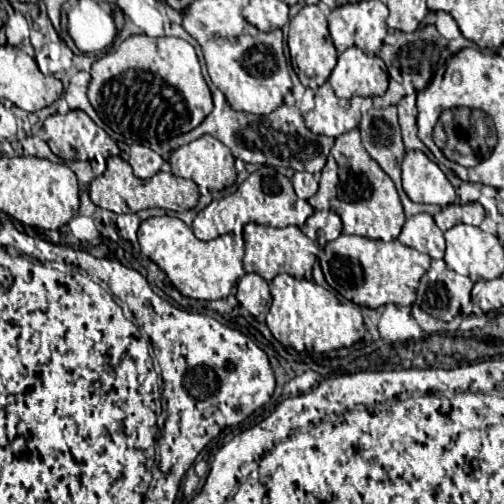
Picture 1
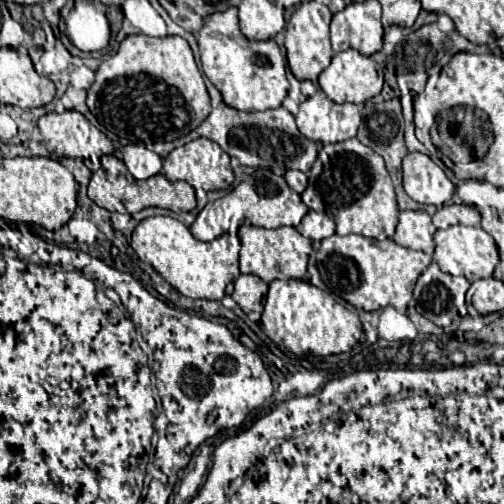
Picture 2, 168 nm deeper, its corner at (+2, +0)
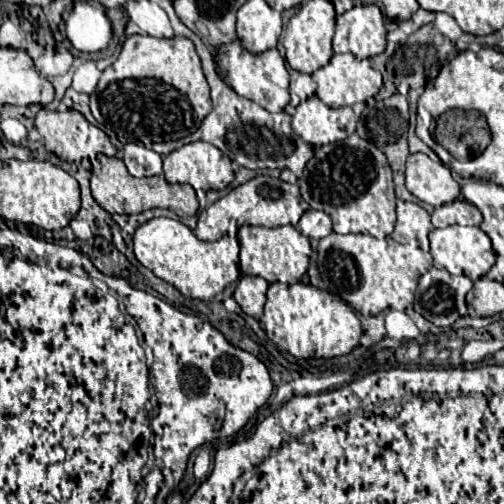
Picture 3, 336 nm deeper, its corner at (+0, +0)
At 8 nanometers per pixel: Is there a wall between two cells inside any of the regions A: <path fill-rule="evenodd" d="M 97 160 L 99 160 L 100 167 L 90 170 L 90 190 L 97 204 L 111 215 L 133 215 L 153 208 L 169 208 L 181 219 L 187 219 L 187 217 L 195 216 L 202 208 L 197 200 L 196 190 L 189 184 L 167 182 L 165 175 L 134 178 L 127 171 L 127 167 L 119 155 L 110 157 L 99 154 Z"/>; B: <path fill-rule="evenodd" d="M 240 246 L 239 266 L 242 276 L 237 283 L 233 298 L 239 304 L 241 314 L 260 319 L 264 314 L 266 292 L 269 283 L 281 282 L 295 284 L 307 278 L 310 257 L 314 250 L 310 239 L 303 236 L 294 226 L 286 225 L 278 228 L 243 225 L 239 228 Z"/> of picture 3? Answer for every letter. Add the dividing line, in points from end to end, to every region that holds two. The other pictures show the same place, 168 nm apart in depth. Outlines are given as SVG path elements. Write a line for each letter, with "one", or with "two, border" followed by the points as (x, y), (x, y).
A: one
B: two, border (242, 275), (259, 275), (268, 283)

